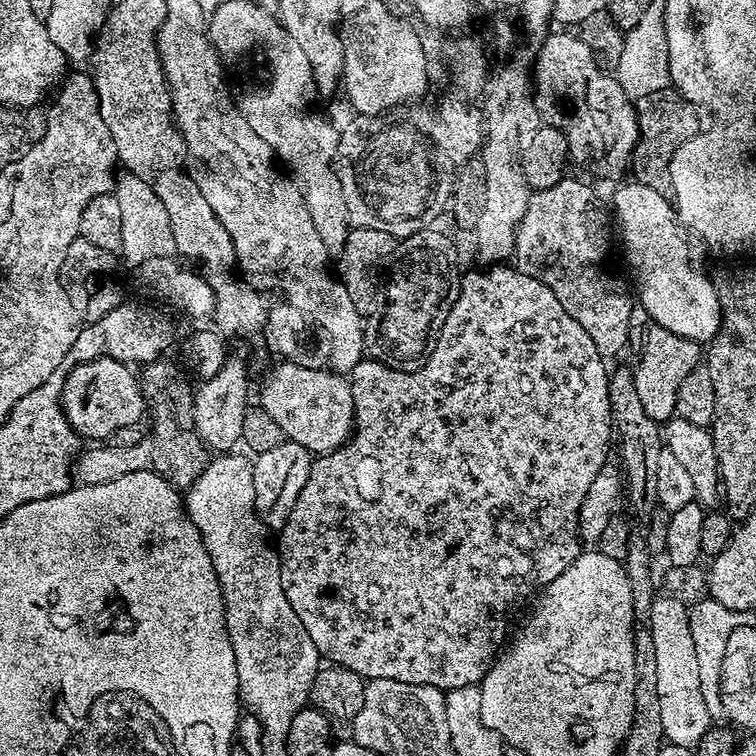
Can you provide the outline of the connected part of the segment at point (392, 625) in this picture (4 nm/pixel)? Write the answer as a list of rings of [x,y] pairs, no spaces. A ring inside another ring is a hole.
[[[492,266],[488,272],[468,272],[464,276],[464,281],[458,284],[458,291],[455,293],[452,309],[446,318],[444,328],[440,332],[438,342],[434,346],[432,356],[426,362],[424,368],[419,368],[416,372],[395,372],[393,368],[388,368],[385,364],[379,364],[374,359],[365,358],[358,366],[351,370],[350,383],[352,385],[352,397],[354,398],[354,410],[356,419],[351,437],[343,448],[337,452],[321,455],[313,459],[310,478],[306,478],[306,486],[302,486],[302,494],[290,514],[284,528],[279,529],[280,544],[278,540],[278,555],[280,557],[280,577],[282,578],[282,590],[286,594],[286,602],[290,602],[290,610],[298,618],[298,622],[306,630],[310,642],[319,650],[321,657],[329,665],[345,668],[354,674],[363,676],[365,681],[369,680],[389,680],[390,682],[409,684],[410,686],[439,688],[445,693],[454,691],[455,688],[471,688],[479,685],[484,675],[492,669],[496,663],[502,649],[505,647],[504,631],[508,628],[508,615],[523,602],[524,599],[535,597],[547,584],[554,582],[566,566],[573,564],[582,551],[582,541],[580,538],[580,511],[582,502],[586,498],[586,490],[590,490],[590,482],[598,478],[598,474],[606,467],[608,461],[608,443],[614,440],[614,425],[612,423],[612,411],[610,410],[610,394],[608,393],[609,369],[604,369],[606,364],[605,357],[598,354],[598,346],[590,339],[590,334],[562,310],[562,302],[554,298],[554,290],[550,286],[542,286],[538,278],[530,278],[522,274],[514,266]]]

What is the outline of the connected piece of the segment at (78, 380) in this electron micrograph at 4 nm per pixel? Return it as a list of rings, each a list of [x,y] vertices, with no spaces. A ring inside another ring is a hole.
[[[103,357],[71,369],[62,393],[62,403],[72,428],[82,438],[104,442],[123,428],[137,427],[146,416],[146,397],[141,381],[129,365]]]

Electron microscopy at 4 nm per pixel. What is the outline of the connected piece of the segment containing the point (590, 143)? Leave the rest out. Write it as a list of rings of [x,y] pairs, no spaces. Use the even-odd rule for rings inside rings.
[[[556,30],[548,39],[539,45],[540,57],[534,64],[534,95],[536,109],[540,112],[541,121],[547,127],[556,128],[566,138],[568,155],[576,160],[588,172],[596,176],[604,176],[609,172],[616,176],[628,168],[628,163],[633,163],[634,153],[640,143],[640,117],[637,105],[631,96],[622,90],[611,71],[601,68],[600,63],[594,58],[590,46],[582,42],[579,35],[568,30]]]

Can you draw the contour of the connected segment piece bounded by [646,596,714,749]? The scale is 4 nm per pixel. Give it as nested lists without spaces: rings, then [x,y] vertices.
[[[657,597],[652,603],[651,614],[647,618],[646,626],[651,630],[654,654],[657,655],[658,702],[661,703],[661,719],[665,739],[671,744],[695,749],[703,735],[706,734],[706,730],[712,727],[714,719],[708,712],[700,689],[698,660],[691,637],[689,616],[687,605],[681,603],[679,597]]]

